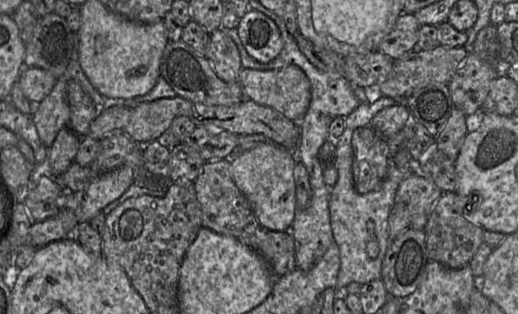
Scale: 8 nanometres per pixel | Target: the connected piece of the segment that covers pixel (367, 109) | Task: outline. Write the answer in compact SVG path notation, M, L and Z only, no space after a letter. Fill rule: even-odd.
M380 96L373 103L361 103L346 117L346 127L343 134L335 140L335 167L338 180L331 188L329 209L334 241L340 248L341 266L337 279L337 289L346 289L352 283L361 285L381 279L382 263L391 244L389 234L389 215L396 204L396 194L402 180L412 169L400 169L395 163L396 153L405 146L403 129L394 137L388 139L389 156L386 177L378 189L366 194L359 194L354 185L352 165L354 160L352 148L353 132L359 127L370 126L375 115L381 110L393 106L398 100L388 96Z

